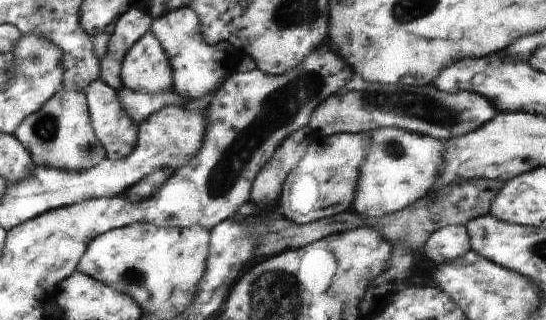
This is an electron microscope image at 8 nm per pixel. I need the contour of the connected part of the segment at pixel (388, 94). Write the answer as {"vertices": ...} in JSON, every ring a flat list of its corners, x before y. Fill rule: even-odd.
{"vertices":[[369,83,363,90,352,90,343,95,337,93,324,100,313,112,308,126,324,136,337,133,369,133,384,127,398,128,447,142,453,136,463,136,467,132,476,131,495,119,498,114,496,105,488,97,479,96,476,92,449,94,441,92,441,89,433,85,410,87,403,84,387,86,383,83]]}

